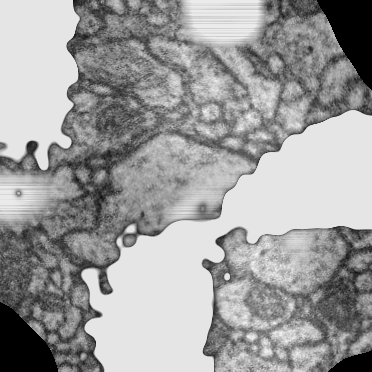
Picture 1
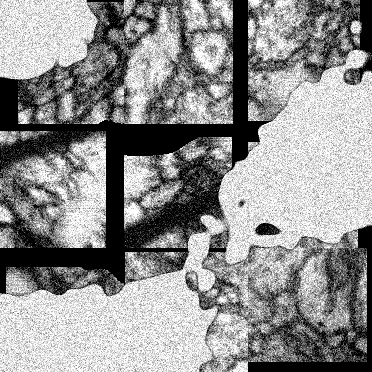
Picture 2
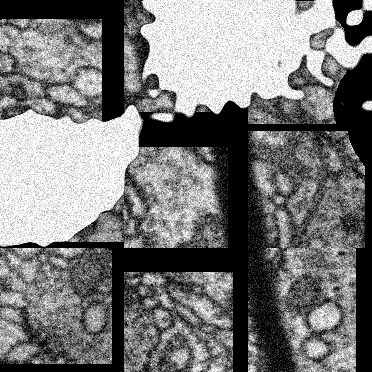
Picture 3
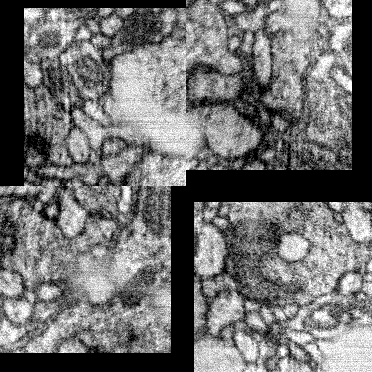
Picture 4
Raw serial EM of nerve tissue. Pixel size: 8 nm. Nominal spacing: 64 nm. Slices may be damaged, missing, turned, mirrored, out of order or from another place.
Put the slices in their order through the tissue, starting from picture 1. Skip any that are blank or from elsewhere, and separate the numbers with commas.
1, 4, 3, 2

